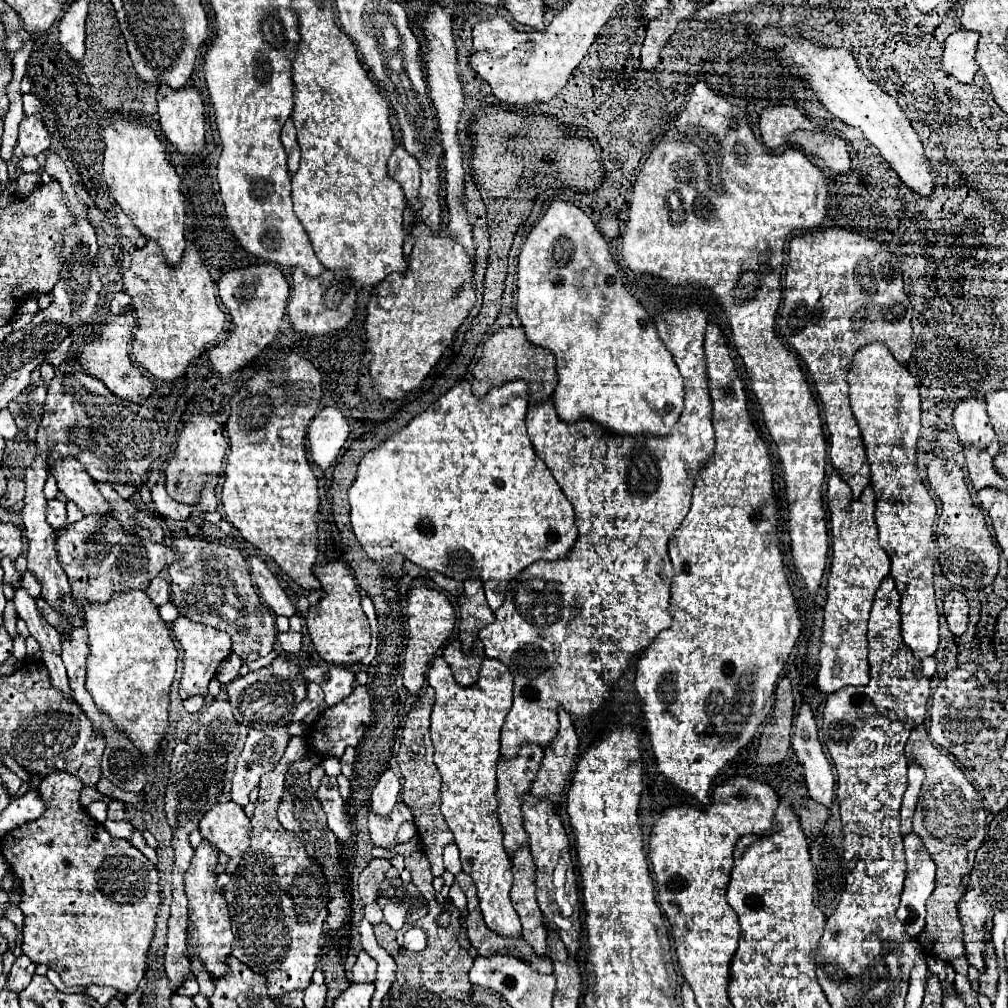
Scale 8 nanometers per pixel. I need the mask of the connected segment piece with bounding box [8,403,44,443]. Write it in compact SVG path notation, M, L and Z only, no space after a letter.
M20 403L16 413L12 413L14 409L10 409L10 407L8 407L8 411L14 417L14 423L16 423L18 431L26 433L30 443L36 443L36 429L38 429L38 425L42 421L44 409L42 407L32 407L30 403Z

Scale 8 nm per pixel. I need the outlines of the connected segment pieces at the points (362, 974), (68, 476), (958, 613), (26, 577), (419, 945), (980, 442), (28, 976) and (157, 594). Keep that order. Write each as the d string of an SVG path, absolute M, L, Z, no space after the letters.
M360 951L356 965L352 967L352 983L372 983L374 977L376 977L376 961L364 951Z
M58 459L54 465L50 465L50 473L54 475L58 489L68 497L68 501L76 503L76 507L84 515L108 513L110 505L104 501L104 497L92 483L92 477L86 473L78 459Z
M950 591L944 597L944 617L954 635L962 635L968 627L968 601L960 591Z
M28 570L23 575L22 587L33 598L36 598L37 596L39 596L42 589L40 582Z
M410 927L410 931L404 935L404 947L408 951L422 951L426 947L426 933L418 927Z
M984 397L962 399L954 409L952 421L962 445L976 445L984 449L994 439L994 429L986 413Z
M18 957L16 963L12 965L12 971L8 975L8 981L6 981L6 987L8 991L14 991L14 993L20 993L30 981L32 981L32 975L34 975L34 969L36 965L26 957Z
M154 577L154 581L150 581L150 585L146 589L146 595L156 605L162 605L162 603L170 601L170 585L168 585L168 581L162 579L162 577Z

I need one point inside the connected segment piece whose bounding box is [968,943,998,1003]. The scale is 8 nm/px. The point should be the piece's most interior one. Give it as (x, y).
(986, 982)

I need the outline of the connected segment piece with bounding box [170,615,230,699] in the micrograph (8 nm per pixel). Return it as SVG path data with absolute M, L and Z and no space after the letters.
M178 617L172 625L170 625L176 641L182 647L182 661L184 661L184 669L182 669L182 679L180 679L180 697L188 699L192 695L208 695L208 683L210 679L216 675L218 665L230 655L230 635L224 631L218 631L214 627L202 625L202 623L194 623L188 617Z

